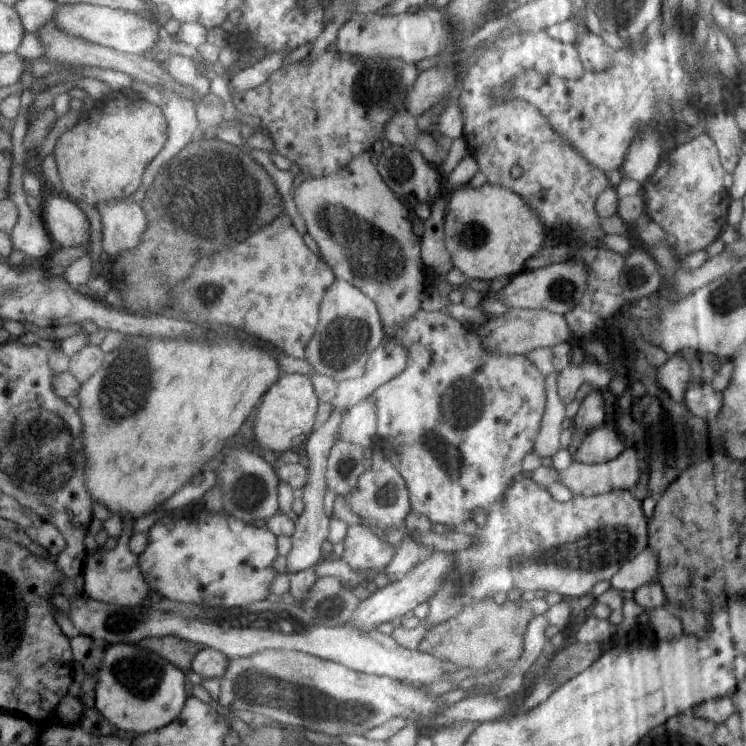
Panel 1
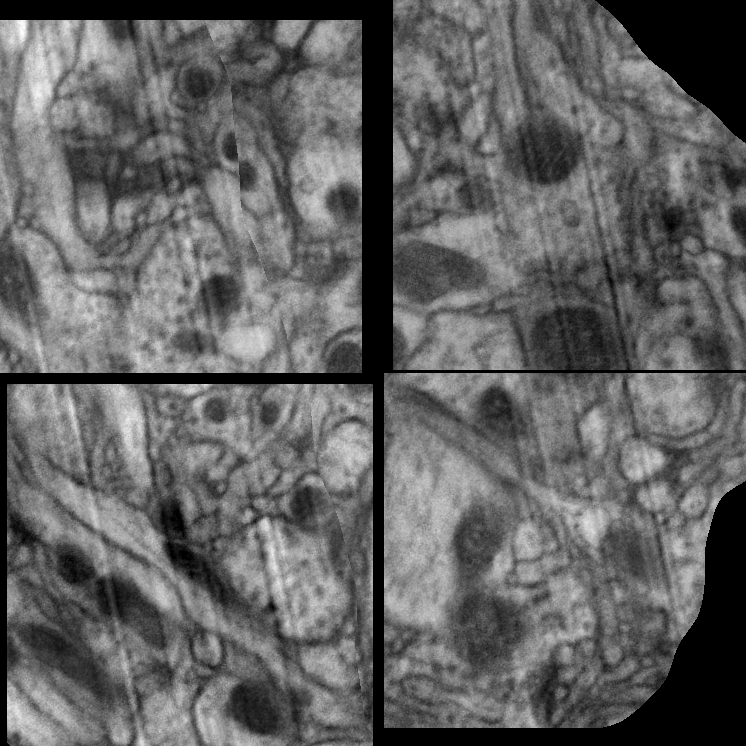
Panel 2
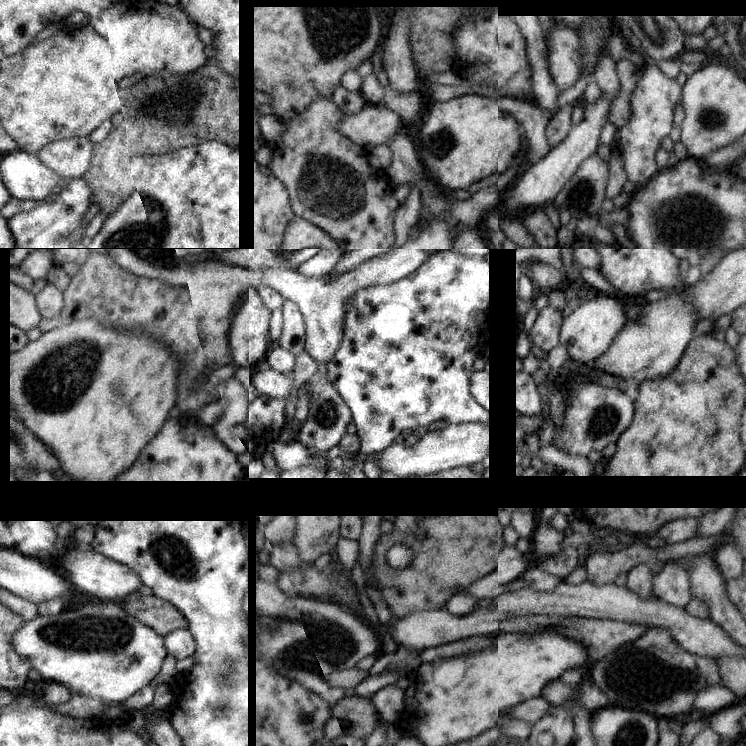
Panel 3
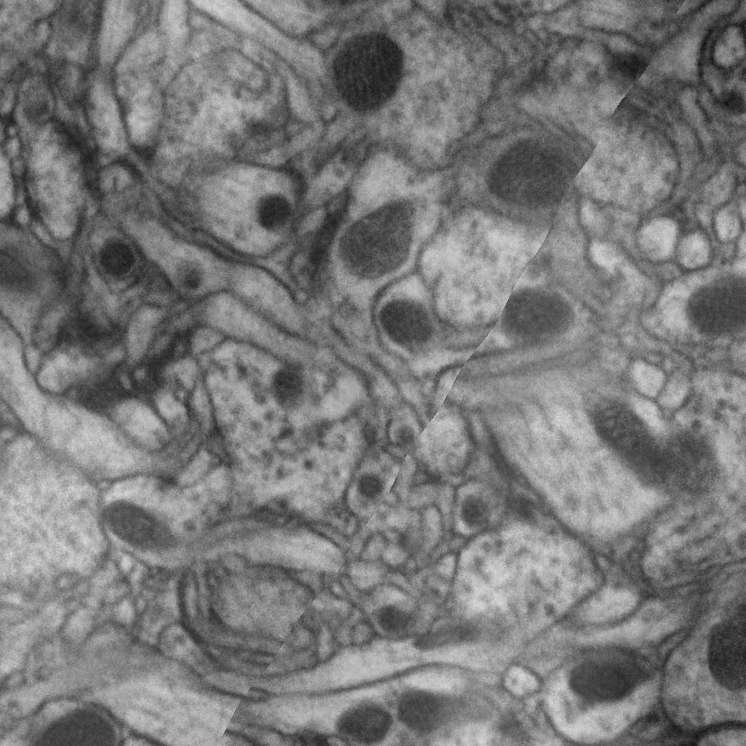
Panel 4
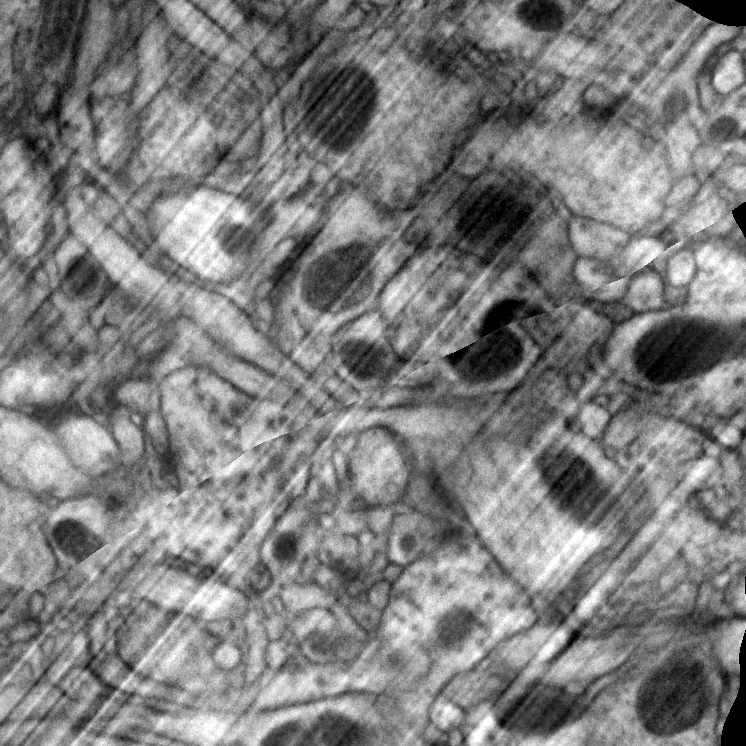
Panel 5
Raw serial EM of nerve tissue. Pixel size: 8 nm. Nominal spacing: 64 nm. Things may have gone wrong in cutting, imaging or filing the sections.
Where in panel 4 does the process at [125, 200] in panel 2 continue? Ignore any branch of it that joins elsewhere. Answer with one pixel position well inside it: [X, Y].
[177, 414]

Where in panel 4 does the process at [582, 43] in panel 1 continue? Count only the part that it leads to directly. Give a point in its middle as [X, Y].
[145, 52]

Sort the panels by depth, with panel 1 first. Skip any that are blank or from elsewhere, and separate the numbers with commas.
1, 2, 4, 5, 3

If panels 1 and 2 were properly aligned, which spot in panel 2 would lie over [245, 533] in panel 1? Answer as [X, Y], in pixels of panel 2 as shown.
[284, 537]

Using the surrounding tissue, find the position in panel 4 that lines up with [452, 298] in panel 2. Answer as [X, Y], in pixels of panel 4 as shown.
[420, 236]

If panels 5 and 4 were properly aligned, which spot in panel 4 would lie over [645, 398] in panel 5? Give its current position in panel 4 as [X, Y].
[699, 355]

